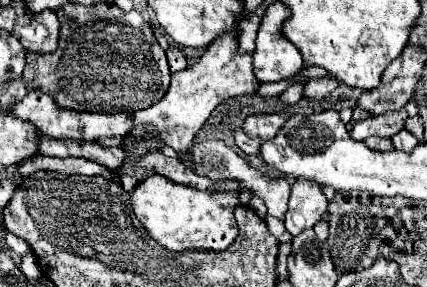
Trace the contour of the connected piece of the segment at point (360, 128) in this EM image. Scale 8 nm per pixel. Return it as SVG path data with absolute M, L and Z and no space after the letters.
M405 109L403 111L391 111L391 113L379 115L379 117L369 117L365 121L357 121L355 127L351 129L351 135L353 135L353 139L359 139L359 141L365 141L371 135L393 137L403 129L405 119L407 119Z

